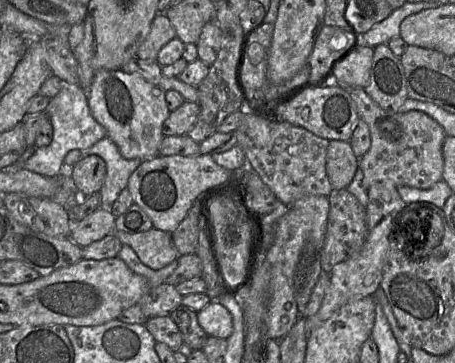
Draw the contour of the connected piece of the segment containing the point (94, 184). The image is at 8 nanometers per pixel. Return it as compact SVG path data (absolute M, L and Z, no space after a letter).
M91 154L82 157L69 171L78 194L86 197L100 191L106 175L106 163L100 156Z

